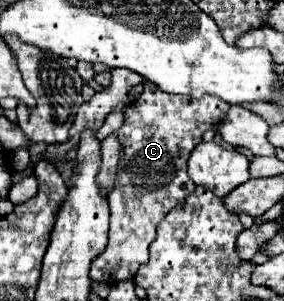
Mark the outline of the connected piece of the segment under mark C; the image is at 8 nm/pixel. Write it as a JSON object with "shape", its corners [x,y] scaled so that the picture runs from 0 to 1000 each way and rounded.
{"shape":[[[511,272],[504,312],[447,352],[433,419],[405,439],[426,478],[405,605],[440,611],[412,611],[384,638],[384,811],[370,837],[320,870],[320,930],[377,944],[461,930],[489,884],[525,864],[525,811],[546,797],[553,744],[602,698],[637,691],[651,658],[687,631],[687,605],[658,578],[658,532],[680,492],[708,472],[715,439],[757,425],[799,365],[806,346],[778,339],[778,326],[722,319],[694,332],[609,319],[539,272]]]}

